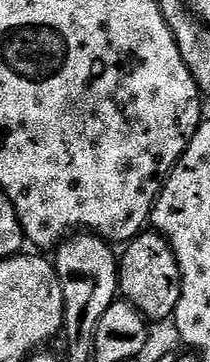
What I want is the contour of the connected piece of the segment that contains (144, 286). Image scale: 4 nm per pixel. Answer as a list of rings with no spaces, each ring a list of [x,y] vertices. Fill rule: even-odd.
[[[142,231],[120,250],[117,263],[117,287],[120,296],[139,310],[145,320],[168,322],[181,294],[181,272],[169,240],[156,231]]]

